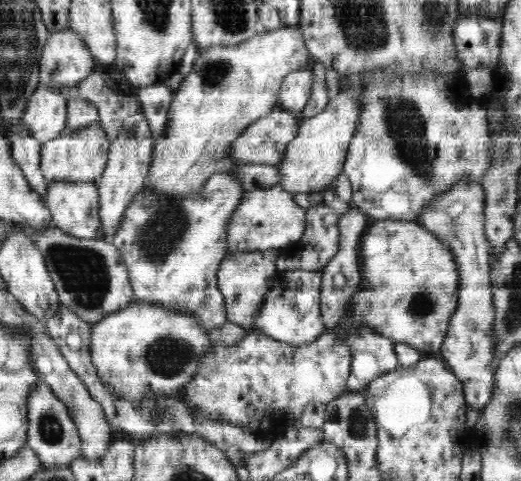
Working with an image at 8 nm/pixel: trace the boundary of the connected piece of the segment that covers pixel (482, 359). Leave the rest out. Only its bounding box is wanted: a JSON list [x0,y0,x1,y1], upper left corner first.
[415,177,496,411]

